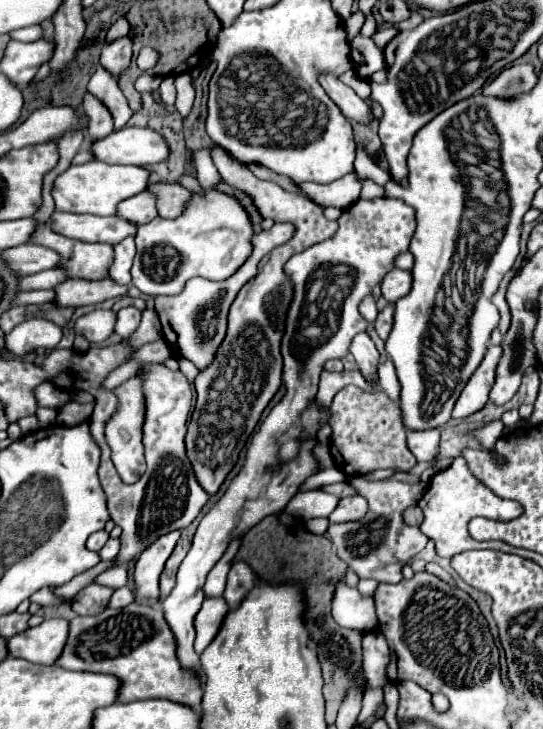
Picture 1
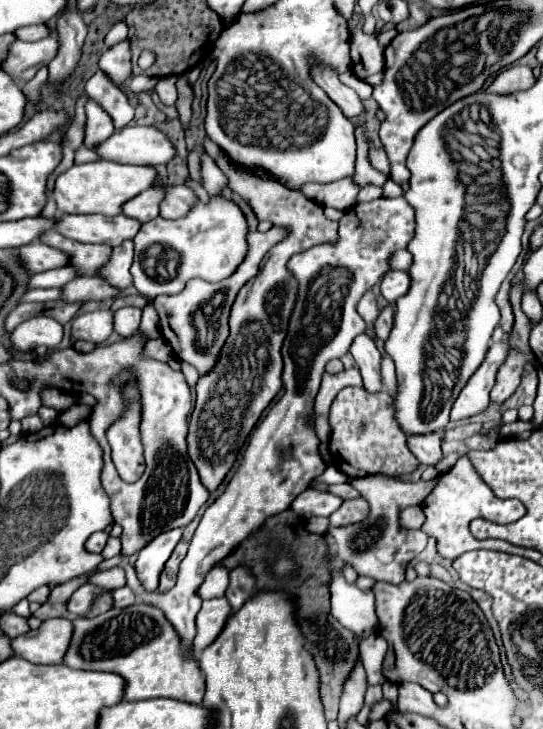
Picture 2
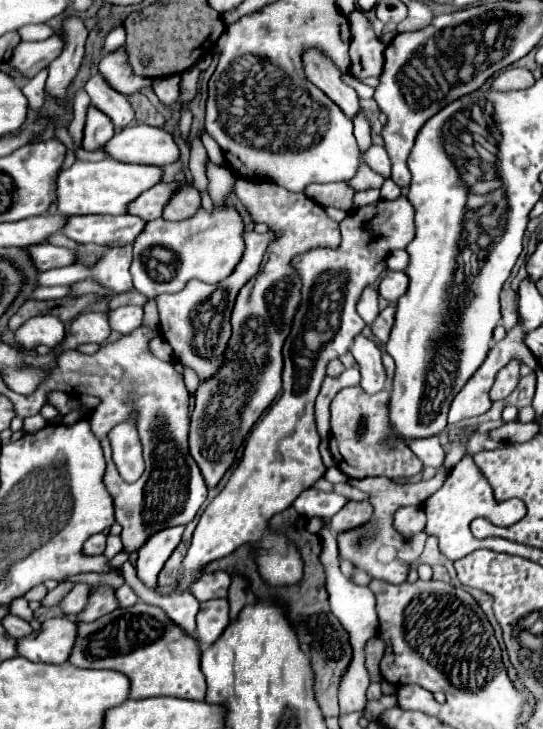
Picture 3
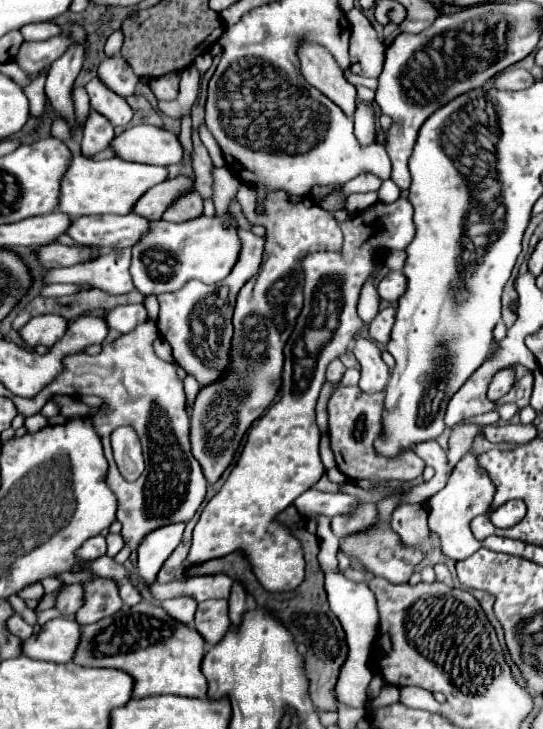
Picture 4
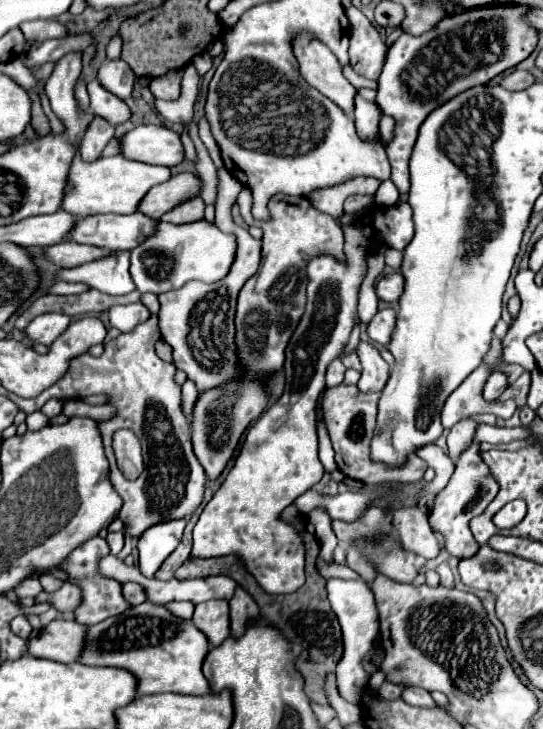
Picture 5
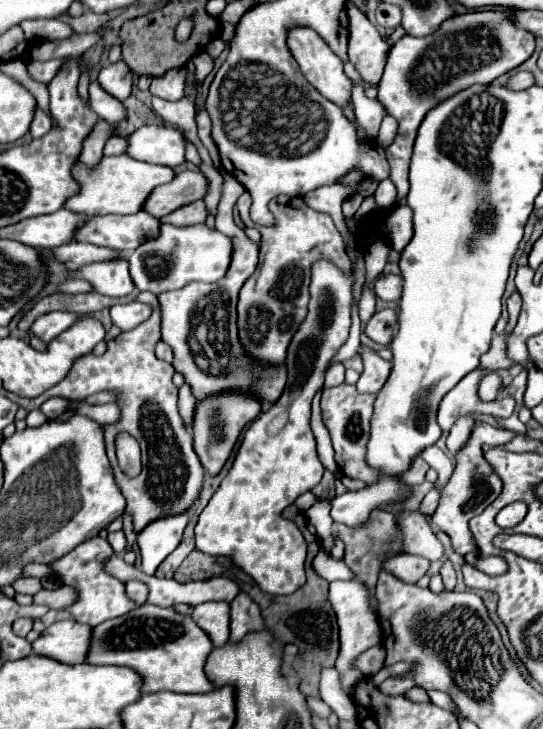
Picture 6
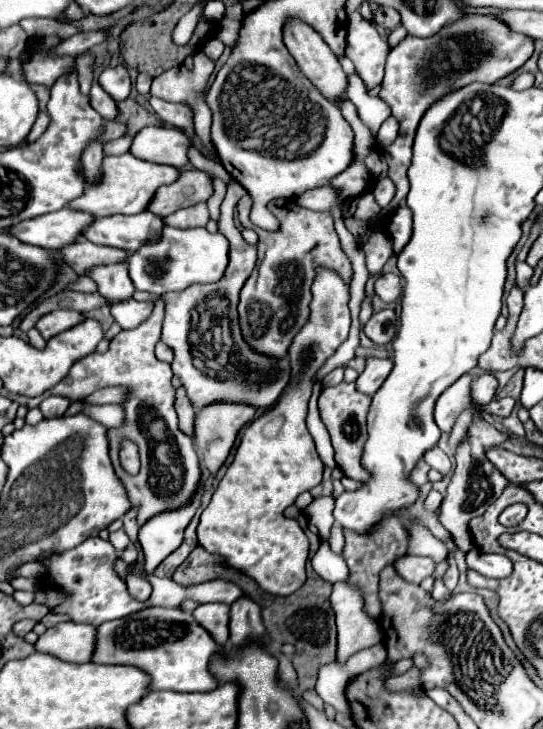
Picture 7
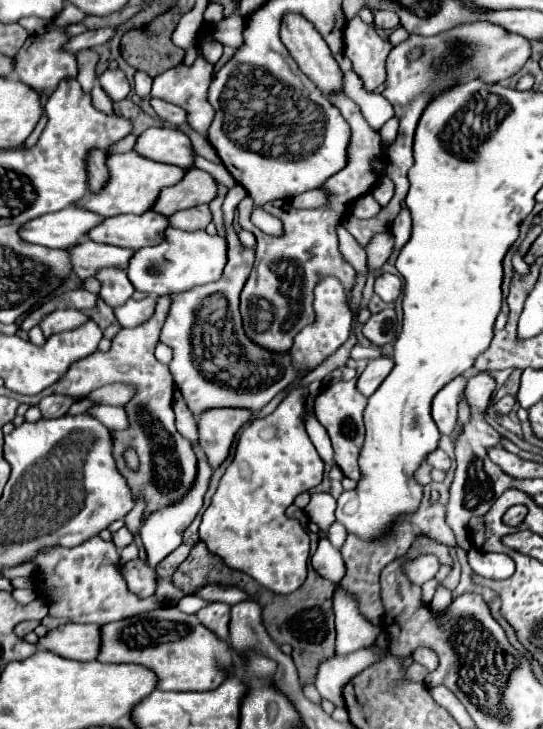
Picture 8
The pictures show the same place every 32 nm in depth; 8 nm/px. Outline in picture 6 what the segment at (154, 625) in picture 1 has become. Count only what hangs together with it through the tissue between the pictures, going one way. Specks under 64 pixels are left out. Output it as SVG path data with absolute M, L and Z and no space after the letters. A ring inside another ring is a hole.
M142 604L124 616L106 620L92 628L86 664L128 666L142 676L142 694L160 690L180 694L206 694L214 686L204 674L204 662L212 652L212 642L190 616L180 616L172 608Z

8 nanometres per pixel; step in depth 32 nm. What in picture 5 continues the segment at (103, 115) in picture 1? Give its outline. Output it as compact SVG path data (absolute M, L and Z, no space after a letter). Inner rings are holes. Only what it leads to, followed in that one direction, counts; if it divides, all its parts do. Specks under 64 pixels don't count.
M94 116L92 122L88 124L84 136L82 136L82 142L80 142L82 158L84 160L96 160L112 138L114 138L114 126L110 126L108 120Z

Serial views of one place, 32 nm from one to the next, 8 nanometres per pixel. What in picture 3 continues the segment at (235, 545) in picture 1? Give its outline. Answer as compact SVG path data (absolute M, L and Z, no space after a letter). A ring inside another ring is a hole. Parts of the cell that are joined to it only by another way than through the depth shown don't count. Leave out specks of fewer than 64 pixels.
M208 572L202 576L198 584L194 584L192 592L196 592L196 598L200 602L208 598L224 598L230 586L230 574L228 572Z

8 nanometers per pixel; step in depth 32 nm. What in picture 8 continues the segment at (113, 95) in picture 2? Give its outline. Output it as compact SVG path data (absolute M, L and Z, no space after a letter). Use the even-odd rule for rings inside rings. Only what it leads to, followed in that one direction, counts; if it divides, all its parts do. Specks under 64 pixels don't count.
M98 82L94 84L90 96L92 96L92 104L96 106L96 110L100 110L100 112L104 112L104 114L114 114L114 104L112 104L110 96L102 90L102 86L100 86Z

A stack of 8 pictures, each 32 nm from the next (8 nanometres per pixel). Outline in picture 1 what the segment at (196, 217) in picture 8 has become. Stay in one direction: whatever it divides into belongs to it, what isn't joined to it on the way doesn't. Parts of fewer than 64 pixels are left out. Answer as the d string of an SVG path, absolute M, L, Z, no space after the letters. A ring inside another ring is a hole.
M156 182L148 186L148 192L156 198L156 208L162 218L176 218L190 200L190 190L182 188L180 184Z

